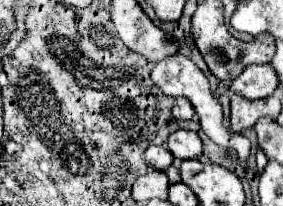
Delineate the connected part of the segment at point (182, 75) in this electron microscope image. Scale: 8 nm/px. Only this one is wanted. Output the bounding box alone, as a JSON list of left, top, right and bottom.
[152,53,250,167]

